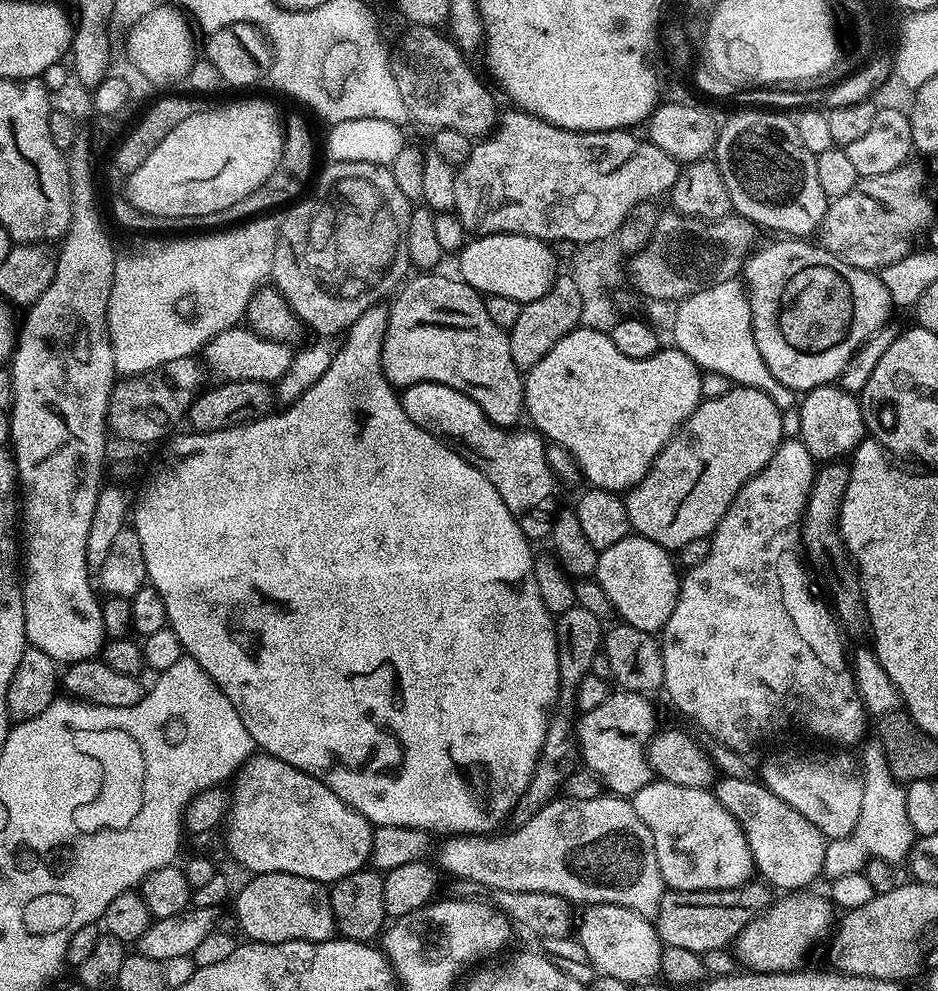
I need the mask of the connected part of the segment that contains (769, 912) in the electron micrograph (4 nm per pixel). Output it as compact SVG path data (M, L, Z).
M796 890L791 894L784 894L775 902L769 904L765 912L760 913L743 928L734 941L736 956L741 960L745 969L754 972L794 972L805 967L804 959L808 956L812 944L819 940L827 941L834 928L834 905L827 895L815 896L812 890Z

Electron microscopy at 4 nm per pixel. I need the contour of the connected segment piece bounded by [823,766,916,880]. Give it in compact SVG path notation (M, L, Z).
M879 767L862 772L862 805L853 830L842 839L828 843L826 857L823 858L823 875L827 879L863 871L873 859L891 864L903 863L915 844L916 835L906 813L904 788L892 779L888 767Z

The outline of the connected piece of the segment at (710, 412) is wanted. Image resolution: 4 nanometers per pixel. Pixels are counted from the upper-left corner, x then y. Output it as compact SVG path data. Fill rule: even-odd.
M732 386L729 389L721 396L701 399L690 418L680 425L667 446L656 455L648 473L628 489L623 502L635 535L650 538L650 542L658 542L658 546L669 550L686 546L686 542L691 542L693 538L711 537L740 487L762 471L770 458L774 458L776 447L786 436L784 420L780 417L783 416L782 409L757 388Z

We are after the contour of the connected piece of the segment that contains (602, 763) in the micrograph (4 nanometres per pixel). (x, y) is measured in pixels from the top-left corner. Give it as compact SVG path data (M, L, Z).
M613 691L594 710L578 720L578 739L583 767L600 777L609 793L625 798L636 795L642 786L651 784L654 773L648 761L648 744L657 735L656 708L642 692Z

